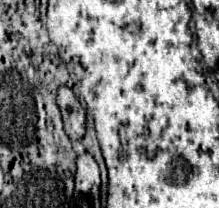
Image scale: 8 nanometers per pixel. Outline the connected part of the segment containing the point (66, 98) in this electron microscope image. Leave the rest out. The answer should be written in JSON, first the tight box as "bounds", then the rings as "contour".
{"bounds":[58,87,86,141],"contour":[[[60,87],[58,89],[58,107],[62,111],[62,119],[64,119],[64,131],[68,133],[68,137],[72,141],[82,139],[86,133],[86,111],[80,105],[80,101],[76,99],[76,95],[72,93],[72,89],[68,87]]]}

